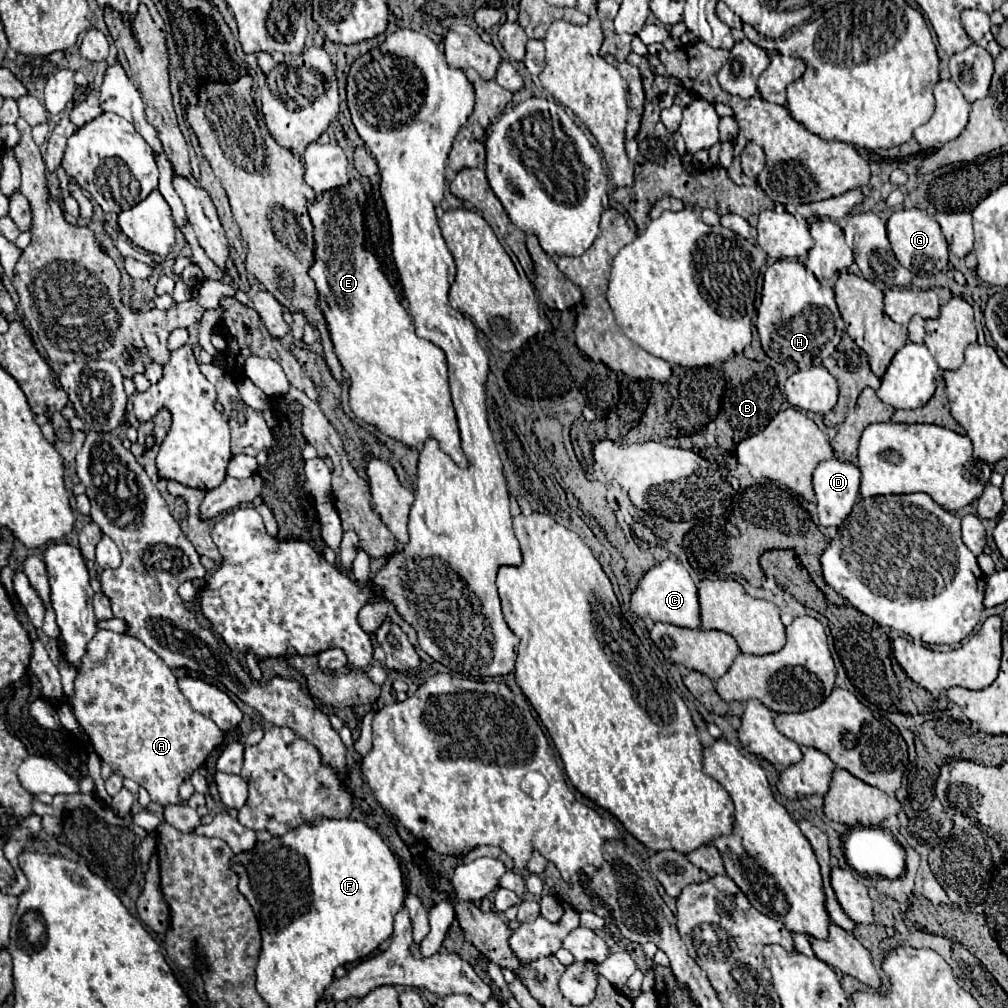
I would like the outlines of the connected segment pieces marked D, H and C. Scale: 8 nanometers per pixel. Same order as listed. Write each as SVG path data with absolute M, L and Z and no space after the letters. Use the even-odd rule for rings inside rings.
M837 458L823 460L813 472L815 502L823 526L841 526L859 494L861 472L851 462Z
M777 260L775 264L771 264L767 268L765 282L763 282L763 294L761 294L761 306L757 310L755 326L757 326L765 354L771 360L787 366L791 372L821 364L821 360L825 356L835 352L835 348L841 340L841 334L845 330L845 324L841 320L841 314L839 314L835 298L833 298L833 290L821 286L817 282L817 278L813 276L813 272L807 274L807 268L797 260Z
M665 560L657 566L653 566L637 586L637 590L631 596L631 610L645 618L649 616L653 622L667 622L673 626L685 626L685 628L701 628L699 618L699 600L697 600L697 586L685 566L677 560Z

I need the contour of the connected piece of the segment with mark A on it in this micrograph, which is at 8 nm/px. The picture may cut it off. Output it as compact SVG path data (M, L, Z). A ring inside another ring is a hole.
M97 630L97 634L87 642L81 666L77 668L71 706L75 718L85 728L99 758L107 762L119 776L145 786L151 800L161 806L181 804L181 782L207 760L209 752L215 746L223 742L223 732L219 730L219 726L189 708L189 702L181 696L181 690L177 688L177 678L173 670L141 640L129 634Z

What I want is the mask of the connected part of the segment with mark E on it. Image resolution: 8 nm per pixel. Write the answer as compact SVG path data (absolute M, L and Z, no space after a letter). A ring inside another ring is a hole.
M349 180L347 184L321 192L313 202L307 204L309 218L313 222L315 236L315 260L309 268L309 276L317 286L317 306L323 312L335 354L349 376L349 406L357 418L375 424L383 434L403 442L409 448L421 448L429 436L441 442L445 454L465 468L467 458L461 452L461 438L457 432L457 418L451 404L447 362L439 346L423 340L415 334L413 320L401 306L393 286L389 284L379 258L365 248L365 226L363 226L363 202L367 200L363 184Z

